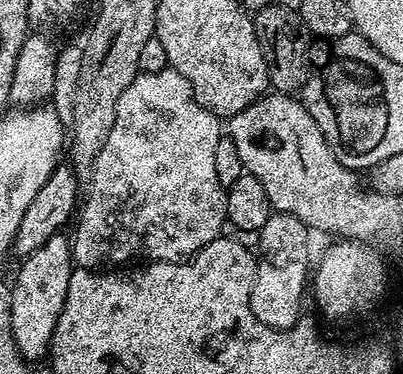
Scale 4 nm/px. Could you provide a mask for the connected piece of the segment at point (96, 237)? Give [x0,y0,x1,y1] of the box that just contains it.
[71,67,227,269]

